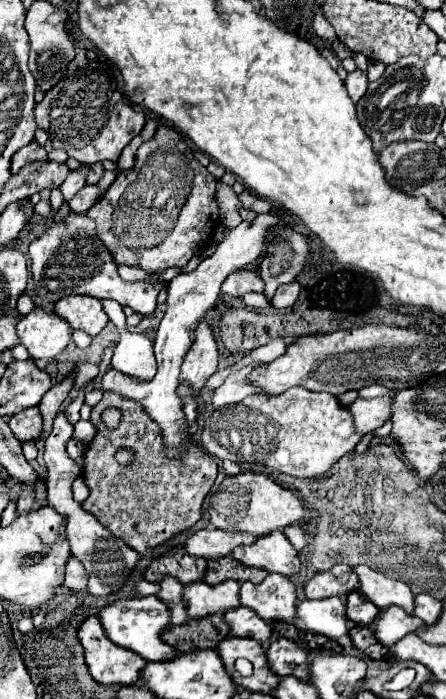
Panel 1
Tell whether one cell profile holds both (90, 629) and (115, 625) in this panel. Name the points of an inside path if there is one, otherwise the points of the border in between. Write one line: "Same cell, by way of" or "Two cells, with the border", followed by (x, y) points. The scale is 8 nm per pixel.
Two cells, with the border (98, 616), (105, 634), (112, 643), (125, 647), (125, 650), (134, 651), (134, 653), (140, 655), (147, 662)

